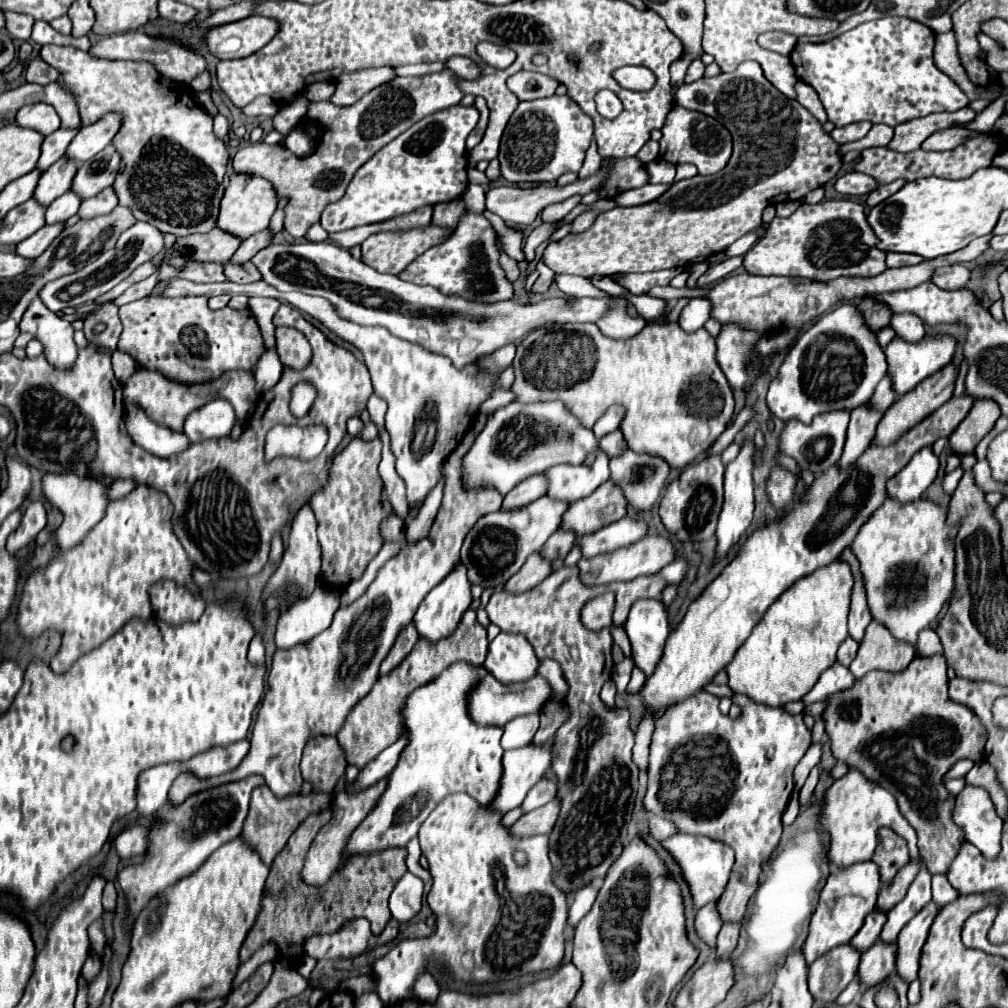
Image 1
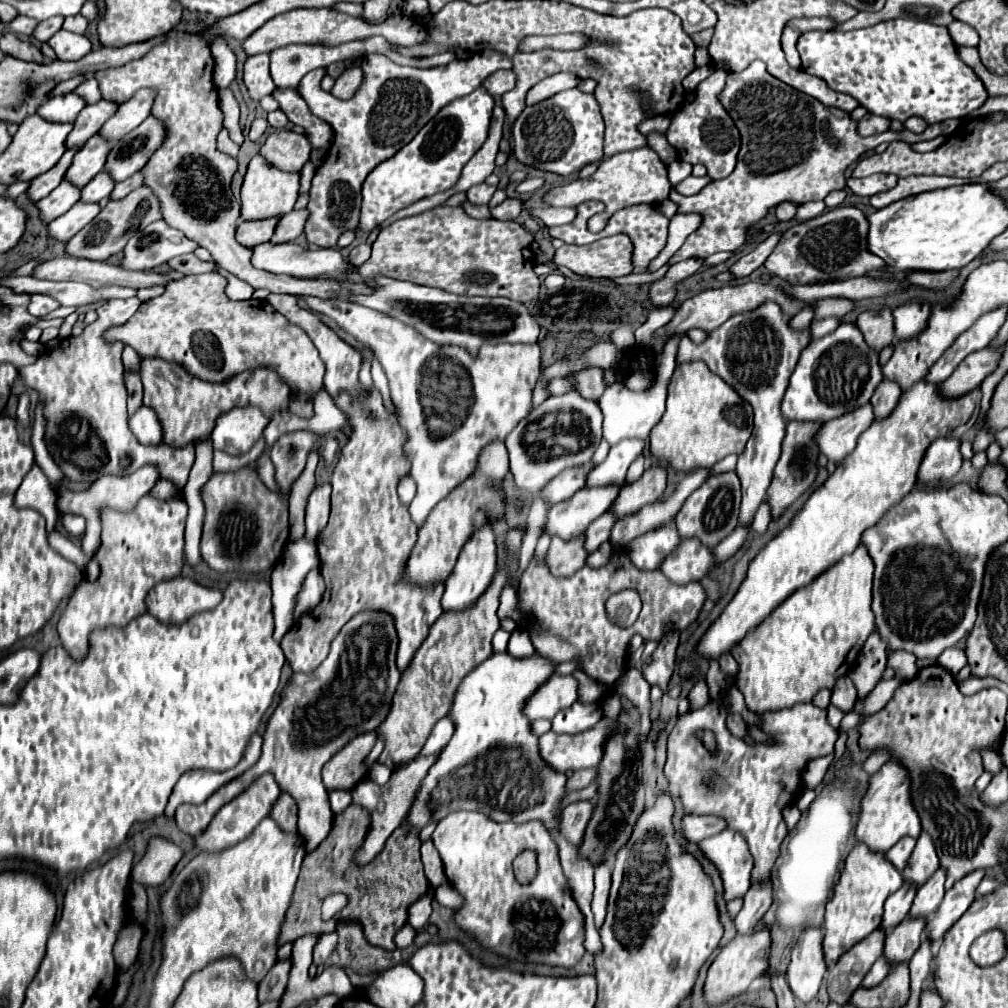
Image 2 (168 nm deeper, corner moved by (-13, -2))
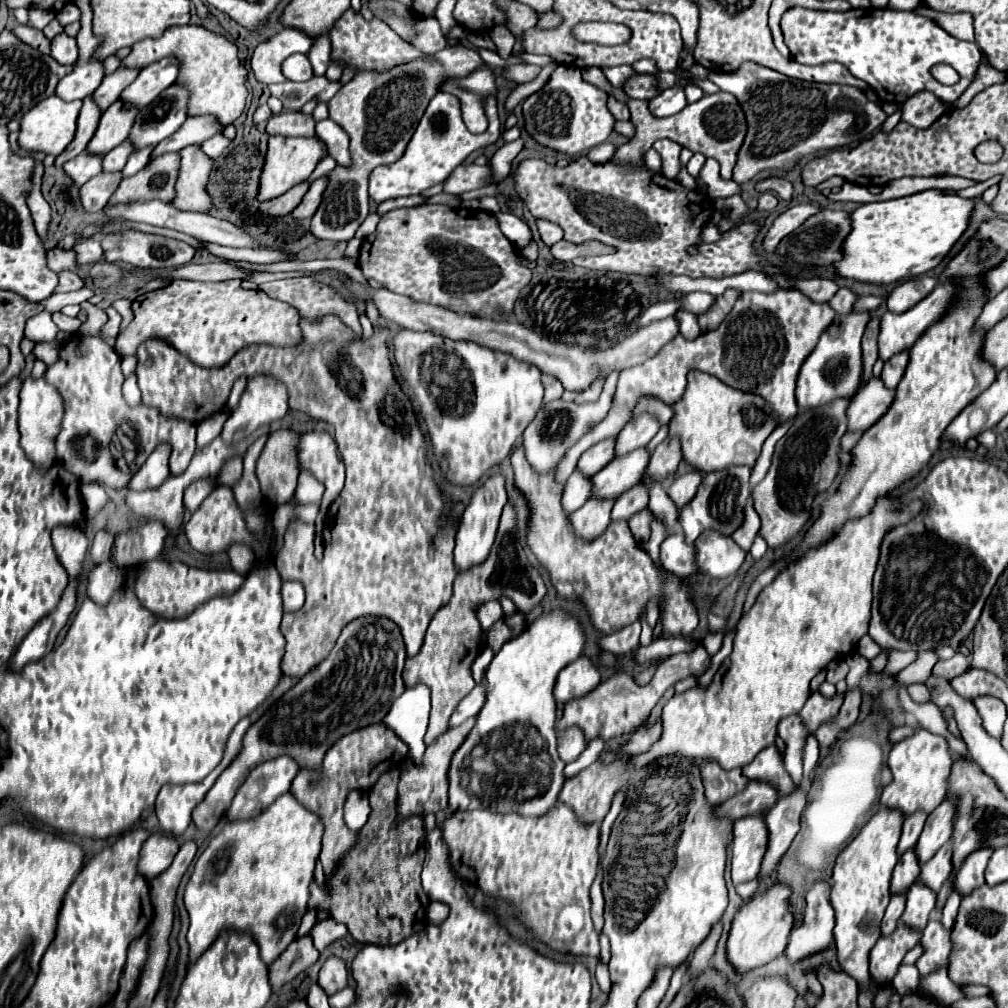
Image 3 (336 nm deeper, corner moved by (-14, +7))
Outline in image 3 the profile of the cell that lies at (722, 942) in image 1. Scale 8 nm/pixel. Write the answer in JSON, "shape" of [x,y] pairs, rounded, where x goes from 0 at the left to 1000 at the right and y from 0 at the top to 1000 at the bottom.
{"shape":[[[791,780],[787,786],[779,788],[763,806],[761,806],[761,821],[763,821],[763,843],[757,851],[757,863],[755,869],[761,869],[767,865],[775,849],[785,839],[787,831],[793,825],[795,806],[801,798],[801,782]]]}

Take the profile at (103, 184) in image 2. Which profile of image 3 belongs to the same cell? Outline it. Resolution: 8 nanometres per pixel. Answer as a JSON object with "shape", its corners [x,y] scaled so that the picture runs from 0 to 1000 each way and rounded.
{"shape":[[[122,139],[118,145],[114,145],[110,151],[104,153],[104,157],[102,157],[102,169],[104,171],[120,171],[130,151],[132,151],[130,139]]]}

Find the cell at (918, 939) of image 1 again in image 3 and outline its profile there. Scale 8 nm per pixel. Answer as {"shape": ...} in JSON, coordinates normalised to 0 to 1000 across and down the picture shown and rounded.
{"shape":[[[977,839],[977,841],[971,841],[971,843],[963,845],[955,853],[955,857],[953,857],[951,865],[949,865],[949,875],[947,875],[947,883],[953,885],[953,889],[963,887],[967,881],[971,881],[977,875],[975,865],[977,865],[979,855],[981,855],[985,845],[987,843],[983,839]]]}

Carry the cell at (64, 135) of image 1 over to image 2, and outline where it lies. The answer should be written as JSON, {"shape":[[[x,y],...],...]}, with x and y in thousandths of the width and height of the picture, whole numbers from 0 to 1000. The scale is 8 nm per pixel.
{"shape":[[[97,100],[95,104],[87,104],[79,110],[77,118],[73,120],[73,128],[69,130],[69,134],[65,136],[65,148],[73,148],[73,146],[81,146],[91,134],[95,134],[99,130],[99,126],[105,122],[105,118],[109,118],[115,112],[117,104],[109,102],[109,100]]]}

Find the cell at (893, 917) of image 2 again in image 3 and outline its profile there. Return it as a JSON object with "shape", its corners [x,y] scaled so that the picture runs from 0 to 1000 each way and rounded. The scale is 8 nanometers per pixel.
{"shape":[[[908,839],[902,841],[898,847],[892,849],[892,855],[888,857],[886,863],[886,873],[884,873],[884,885],[894,887],[898,885],[906,873],[912,869],[912,855],[908,849]]]}

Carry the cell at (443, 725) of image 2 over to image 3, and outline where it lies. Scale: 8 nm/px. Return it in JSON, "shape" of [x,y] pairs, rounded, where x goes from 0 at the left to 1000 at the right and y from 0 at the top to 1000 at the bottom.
{"shape":[[[475,679],[471,681],[461,692],[459,696],[455,696],[451,708],[447,710],[447,720],[455,720],[459,718],[463,712],[469,712],[475,708],[475,704],[479,702],[479,696],[481,696],[481,690],[483,690],[483,685],[481,685],[481,679]]]}

